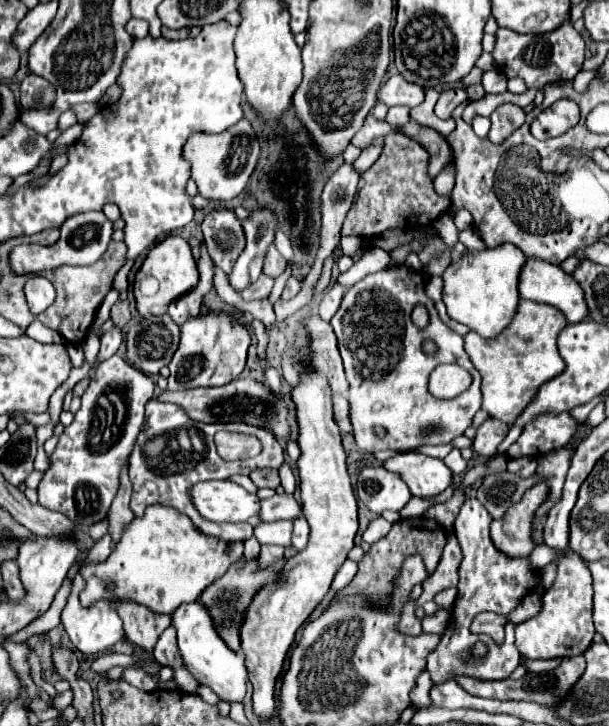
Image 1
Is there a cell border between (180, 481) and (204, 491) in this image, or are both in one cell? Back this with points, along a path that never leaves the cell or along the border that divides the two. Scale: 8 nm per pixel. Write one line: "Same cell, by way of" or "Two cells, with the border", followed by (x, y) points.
Two cells, with the border (228, 479), (199, 482), (191, 486), (191, 489), (188, 489), (192, 505), (195, 505), (197, 512), (207, 519)

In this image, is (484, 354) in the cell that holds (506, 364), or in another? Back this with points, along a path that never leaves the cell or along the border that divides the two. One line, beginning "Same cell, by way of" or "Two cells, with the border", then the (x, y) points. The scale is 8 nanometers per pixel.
Same cell, by way of (497, 354)

